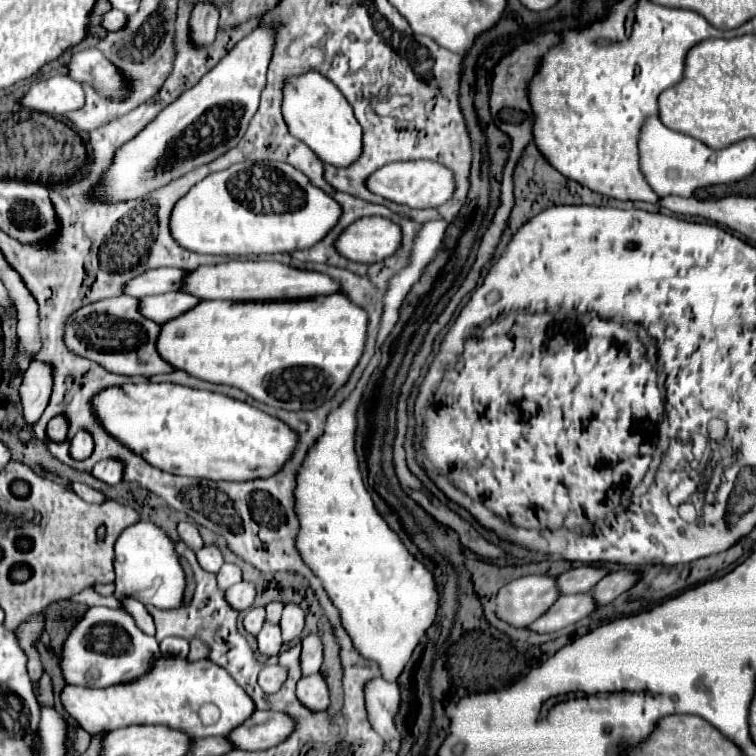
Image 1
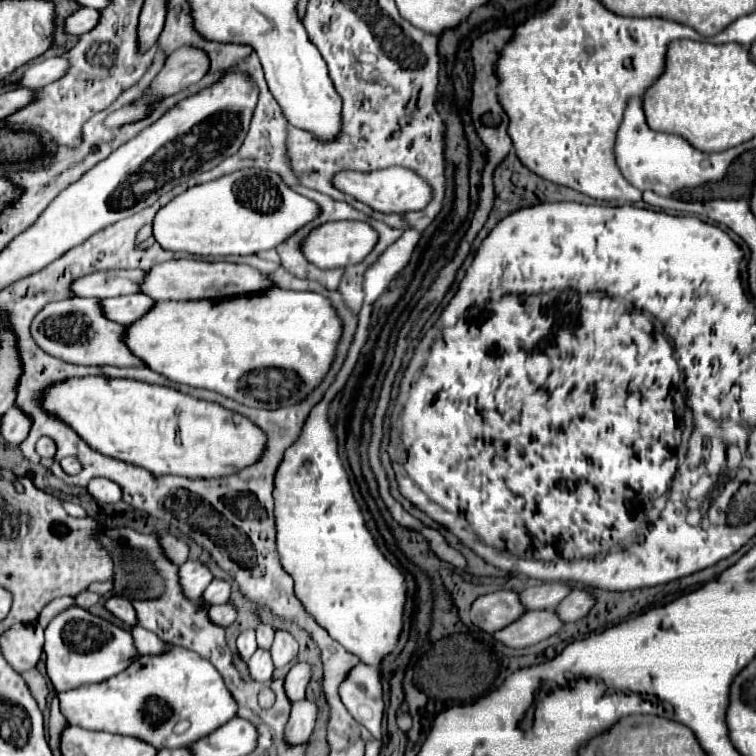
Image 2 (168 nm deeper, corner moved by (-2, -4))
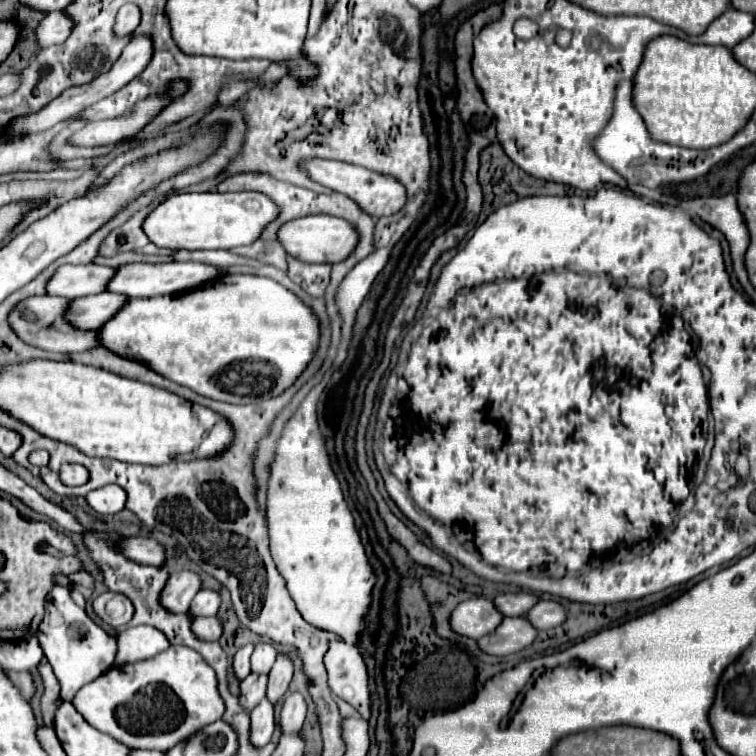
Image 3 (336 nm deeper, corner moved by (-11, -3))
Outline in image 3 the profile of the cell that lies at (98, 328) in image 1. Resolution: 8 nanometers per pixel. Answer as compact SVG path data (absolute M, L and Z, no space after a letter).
M33 296L25 302L21 302L9 316L9 322L13 330L23 338L27 344L37 346L47 352L61 352L61 354L75 354L75 352L87 352L91 348L101 346L99 330L79 330L71 322L67 322L65 314L71 306L69 298L55 298L55 296Z

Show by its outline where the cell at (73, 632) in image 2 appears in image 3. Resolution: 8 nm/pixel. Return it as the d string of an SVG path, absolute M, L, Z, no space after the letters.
M55 586L51 590L49 602L45 606L45 618L39 626L39 642L61 684L61 698L67 702L73 700L81 686L99 678L115 664L117 638L97 626L83 608L75 606L75 602L69 598L69 588Z

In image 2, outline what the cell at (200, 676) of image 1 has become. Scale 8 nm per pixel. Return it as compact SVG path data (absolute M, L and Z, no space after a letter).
M172 647L160 655L136 657L122 673L98 685L82 685L58 695L60 709L68 723L90 731L106 731L136 737L156 749L178 749L194 743L234 717L238 709L222 677L210 661L198 653Z

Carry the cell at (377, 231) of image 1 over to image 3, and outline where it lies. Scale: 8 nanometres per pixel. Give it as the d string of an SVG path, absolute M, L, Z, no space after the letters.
M305 216L293 222L287 222L279 230L279 242L287 250L287 254L303 260L303 262L315 262L315 264L337 264L347 260L355 246L359 244L359 232L351 222L337 216Z

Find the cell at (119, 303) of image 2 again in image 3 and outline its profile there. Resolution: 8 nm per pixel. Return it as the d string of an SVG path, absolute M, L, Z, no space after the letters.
M95 294L87 298L77 298L71 302L67 320L73 326L79 326L83 330L97 330L99 326L105 326L111 316L115 316L129 298L123 298L123 294Z

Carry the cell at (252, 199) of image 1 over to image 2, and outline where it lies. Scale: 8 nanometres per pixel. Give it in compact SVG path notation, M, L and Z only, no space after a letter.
M242 169L210 183L186 189L156 213L152 231L162 249L190 255L252 255L288 239L318 215L318 205L294 193L278 175Z

